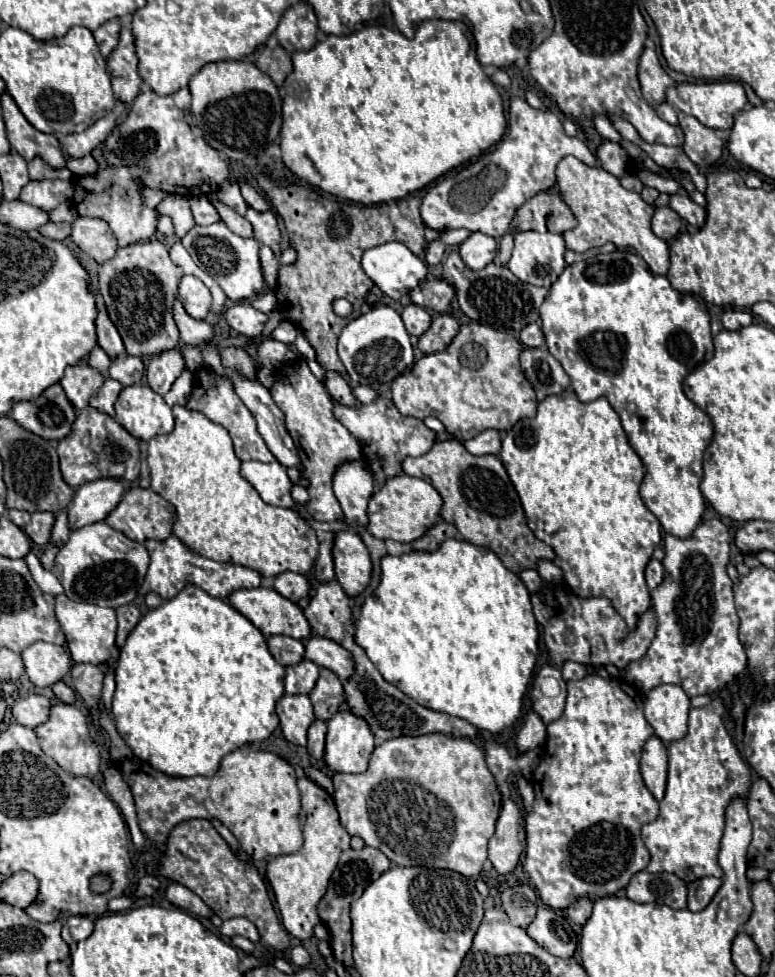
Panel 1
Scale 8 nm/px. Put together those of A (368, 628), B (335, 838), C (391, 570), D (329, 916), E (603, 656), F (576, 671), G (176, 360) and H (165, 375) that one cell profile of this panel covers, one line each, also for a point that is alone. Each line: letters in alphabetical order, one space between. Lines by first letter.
A C
B
D
E
F
G H

